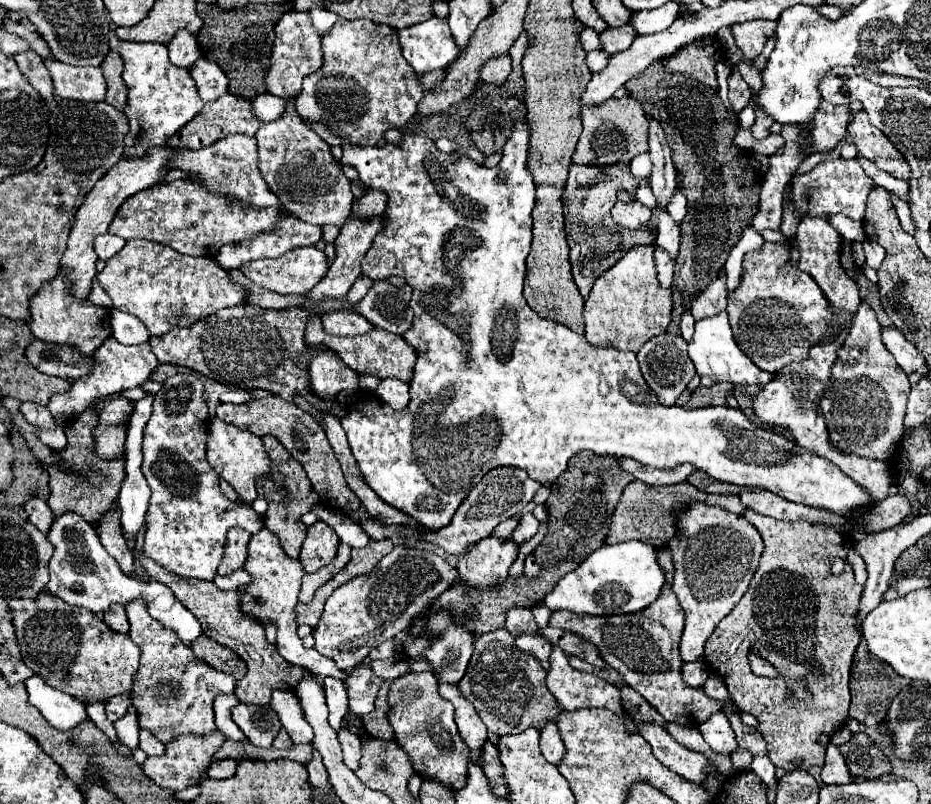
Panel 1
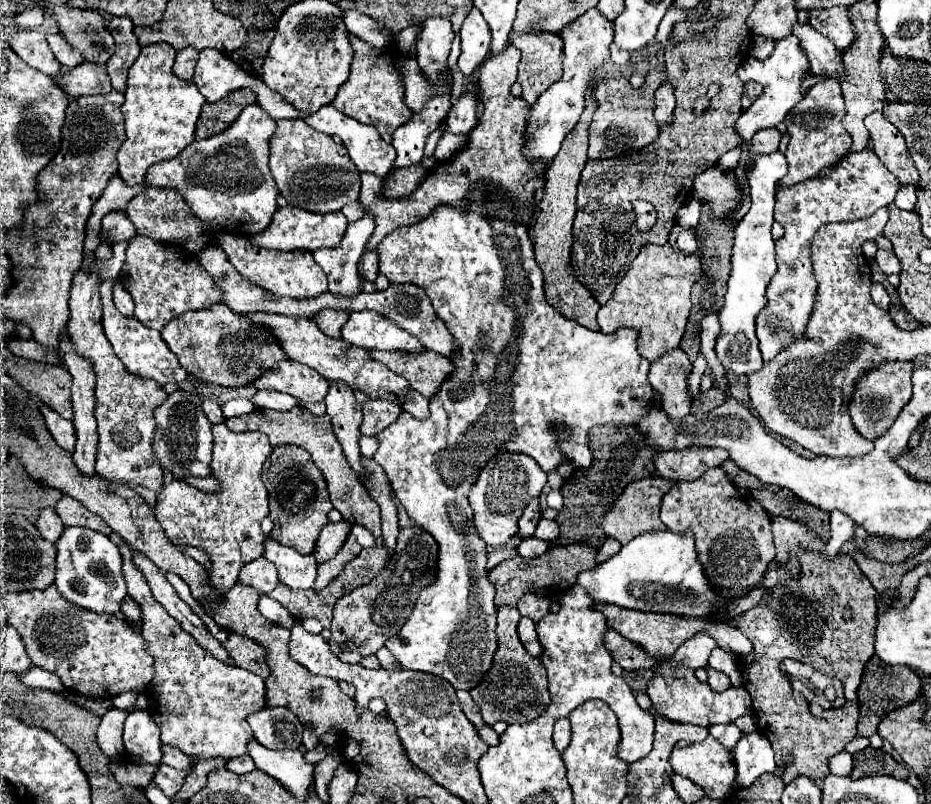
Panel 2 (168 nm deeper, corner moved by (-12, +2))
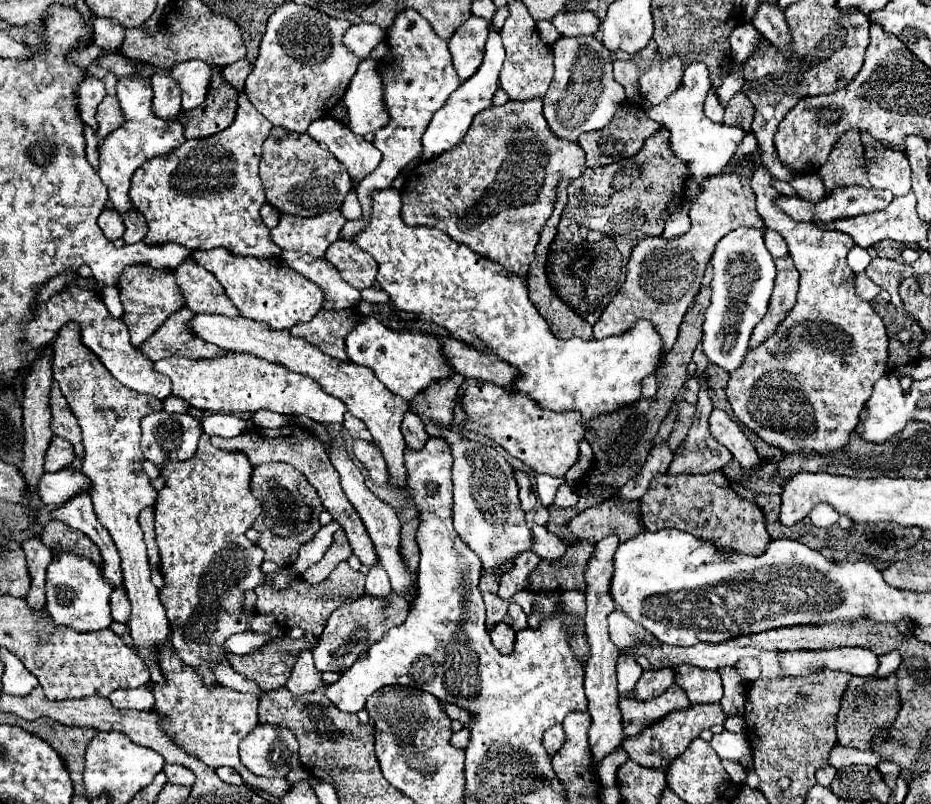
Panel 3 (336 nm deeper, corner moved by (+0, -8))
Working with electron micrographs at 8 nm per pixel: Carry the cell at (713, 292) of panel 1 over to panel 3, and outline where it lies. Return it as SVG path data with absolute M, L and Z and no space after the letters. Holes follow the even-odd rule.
M701 385L693 425L689 429L687 439L675 451L675 457L667 469L667 475L711 473L711 471L719 471L723 465L727 465L733 459L729 451L723 445L719 445L709 433L707 419L711 411L713 411L713 405L709 397L709 387Z

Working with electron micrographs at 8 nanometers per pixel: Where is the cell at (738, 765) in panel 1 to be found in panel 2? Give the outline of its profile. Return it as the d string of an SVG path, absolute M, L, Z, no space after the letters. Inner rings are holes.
M752 715L739 717L735 720L734 724L745 734L758 730L755 718Z

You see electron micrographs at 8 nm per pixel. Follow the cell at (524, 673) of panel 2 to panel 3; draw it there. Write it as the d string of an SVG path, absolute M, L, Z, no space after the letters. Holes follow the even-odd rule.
M483 595L483 601L485 601L485 609L487 609L487 631L491 631L507 615L509 601L499 599L497 595Z

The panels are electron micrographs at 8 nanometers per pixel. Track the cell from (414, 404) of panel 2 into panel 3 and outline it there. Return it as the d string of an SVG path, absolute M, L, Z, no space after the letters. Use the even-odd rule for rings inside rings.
M407 411L405 417L403 417L403 423L401 423L401 431L403 431L403 437L405 437L405 443L419 449L423 447L423 443L427 443L427 431L425 431L425 423L423 419L413 413L413 411Z

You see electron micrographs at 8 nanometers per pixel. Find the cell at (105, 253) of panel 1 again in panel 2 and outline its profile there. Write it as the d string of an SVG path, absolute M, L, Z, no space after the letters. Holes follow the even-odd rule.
M109 211L103 217L103 233L109 237L109 241L119 243L119 241L129 241L135 235L135 227L125 215L125 211Z

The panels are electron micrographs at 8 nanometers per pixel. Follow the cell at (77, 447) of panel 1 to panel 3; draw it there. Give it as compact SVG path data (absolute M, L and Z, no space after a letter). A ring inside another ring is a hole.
M47 521L43 533L41 533L41 541L51 547L53 553L59 551L75 551L79 555L91 557L91 561L101 563L101 553L99 547L95 547L95 543L91 539L87 539L87 535L83 535L81 531L75 531L71 527L67 527L61 521Z

